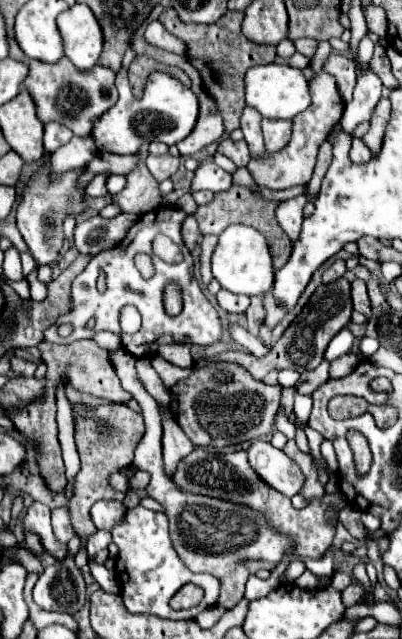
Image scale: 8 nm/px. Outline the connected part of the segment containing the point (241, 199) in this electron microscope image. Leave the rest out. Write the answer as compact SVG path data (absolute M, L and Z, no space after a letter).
M232 184L230 190L226 192L218 192L214 196L214 200L210 204L204 204L204 206L198 206L194 218L198 220L198 226L200 226L200 232L202 234L220 234L222 230L226 230L230 224L246 224L246 226L254 226L258 228L266 238L268 238L268 244L270 244L270 252L274 256L274 268L280 270L290 254L292 254L292 242L290 238L284 234L284 230L280 228L278 220L276 220L276 210L278 202L276 200L266 200L262 196L256 196L256 192L252 192L248 186L238 186L238 184Z

